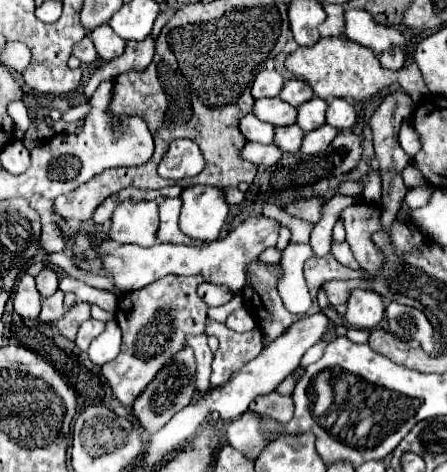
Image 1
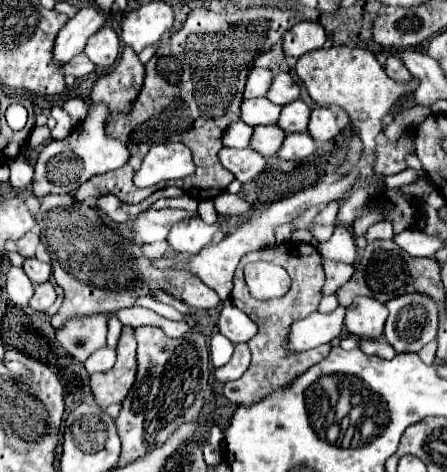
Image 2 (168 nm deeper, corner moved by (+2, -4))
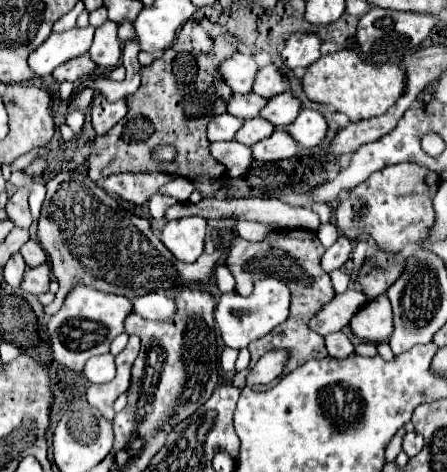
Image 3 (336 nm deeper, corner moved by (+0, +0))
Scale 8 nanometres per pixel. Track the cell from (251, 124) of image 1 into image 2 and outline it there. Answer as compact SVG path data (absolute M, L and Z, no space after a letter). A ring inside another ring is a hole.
M234 121L232 125L228 125L228 129L224 129L222 133L222 141L224 147L248 147L250 145L250 137L252 137L254 129L242 121Z

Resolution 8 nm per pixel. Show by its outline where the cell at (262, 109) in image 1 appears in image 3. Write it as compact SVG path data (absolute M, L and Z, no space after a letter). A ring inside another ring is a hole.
M234 93L234 97L230 99L230 105L228 105L228 113L238 119L252 119L252 117L260 115L260 111L266 107L266 103L268 101L264 97L258 97L256 93L248 93L248 95Z

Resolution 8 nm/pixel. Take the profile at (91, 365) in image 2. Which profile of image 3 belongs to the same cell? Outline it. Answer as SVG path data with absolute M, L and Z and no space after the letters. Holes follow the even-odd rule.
M110 353L88 359L86 367L84 367L84 375L88 377L90 383L106 383L114 377L114 373L116 373L116 365L114 365L114 357Z

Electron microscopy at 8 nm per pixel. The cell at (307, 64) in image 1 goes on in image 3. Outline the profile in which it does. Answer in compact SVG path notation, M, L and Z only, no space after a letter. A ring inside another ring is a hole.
M342 49L336 53L322 55L316 63L306 69L302 77L304 93L322 105L332 105L336 111L348 115L348 119L360 121L370 119L374 115L382 115L392 107L404 89L404 73L402 67L390 63L366 63L358 51Z

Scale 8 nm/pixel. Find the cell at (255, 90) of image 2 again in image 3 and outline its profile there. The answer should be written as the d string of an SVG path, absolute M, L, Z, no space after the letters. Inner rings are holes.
M236 53L234 57L222 63L220 73L222 73L222 79L234 89L234 93L250 93L258 73L258 65L254 57Z

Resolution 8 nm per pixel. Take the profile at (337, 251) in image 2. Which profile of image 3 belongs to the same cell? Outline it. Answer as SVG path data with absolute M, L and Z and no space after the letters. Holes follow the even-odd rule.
M338 235L336 243L332 247L326 249L326 253L322 255L322 267L330 273L332 269L340 269L352 255L352 243L346 235Z

